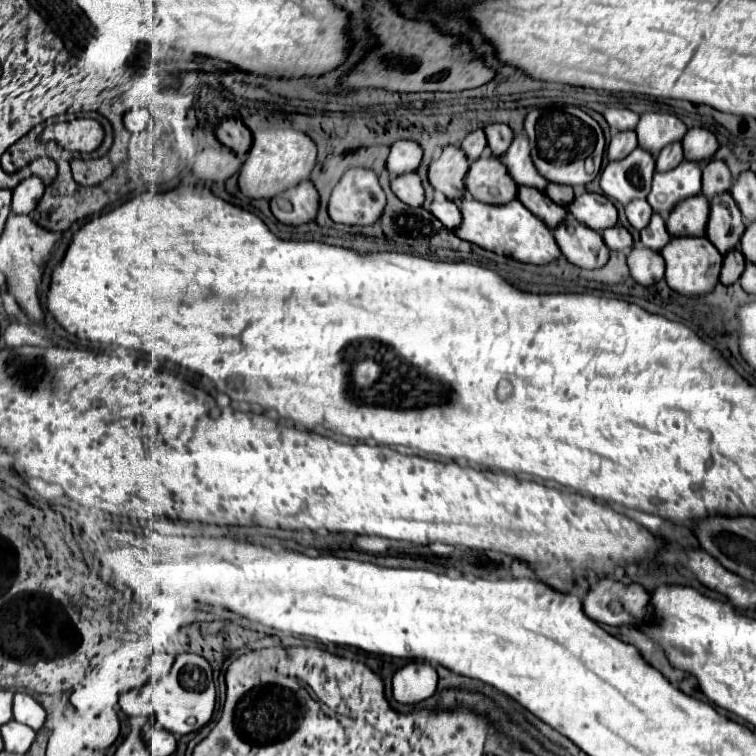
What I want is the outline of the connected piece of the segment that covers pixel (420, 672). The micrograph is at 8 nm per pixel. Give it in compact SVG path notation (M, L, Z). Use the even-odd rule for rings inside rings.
M409 663L393 675L391 689L397 703L421 703L435 693L437 673L429 663Z

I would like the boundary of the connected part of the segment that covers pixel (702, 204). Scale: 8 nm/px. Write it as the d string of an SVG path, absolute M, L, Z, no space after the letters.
M693 195L679 201L667 217L667 231L671 235L705 235L705 223L709 215L709 199L705 195Z

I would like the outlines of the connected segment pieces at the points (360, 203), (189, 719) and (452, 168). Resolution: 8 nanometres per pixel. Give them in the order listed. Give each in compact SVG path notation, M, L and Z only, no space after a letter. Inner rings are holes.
M365 167L347 169L333 187L327 213L335 223L373 225L385 207L377 175Z
M193 653L177 655L169 675L155 685L151 703L155 709L157 723L175 735L187 735L203 727L211 719L215 707L215 685L211 665L207 663L207 659Z
M447 145L441 151L441 157L433 159L429 165L429 183L441 191L447 199L461 199L465 195L465 173L469 169L465 153L455 147Z

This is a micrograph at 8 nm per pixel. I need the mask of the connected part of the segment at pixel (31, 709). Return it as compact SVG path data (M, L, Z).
M15 693L13 697L13 719L39 731L45 723L45 709L29 693Z

